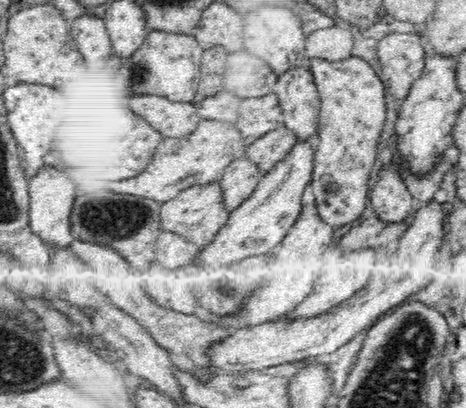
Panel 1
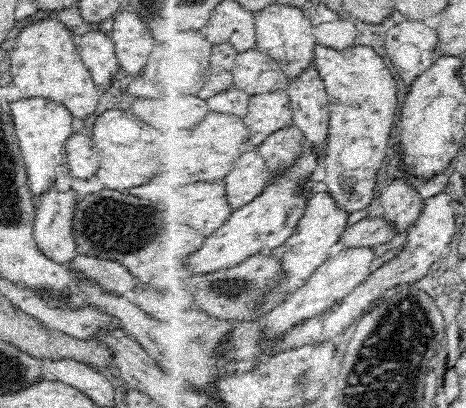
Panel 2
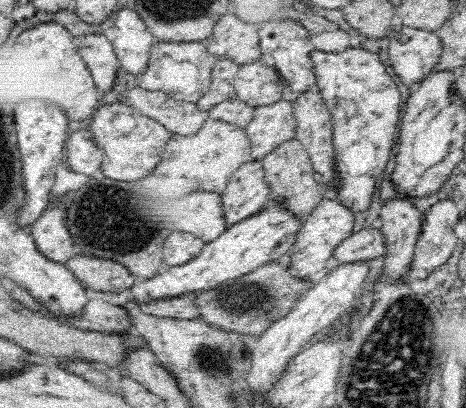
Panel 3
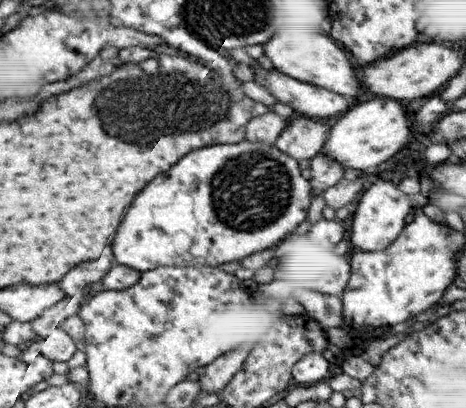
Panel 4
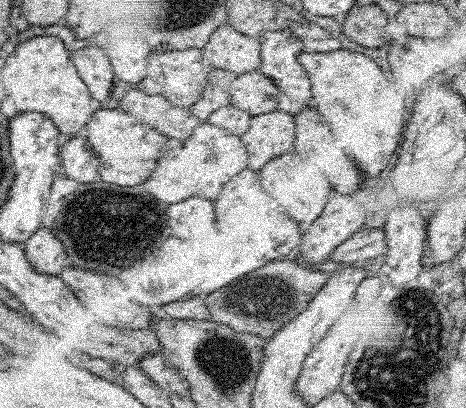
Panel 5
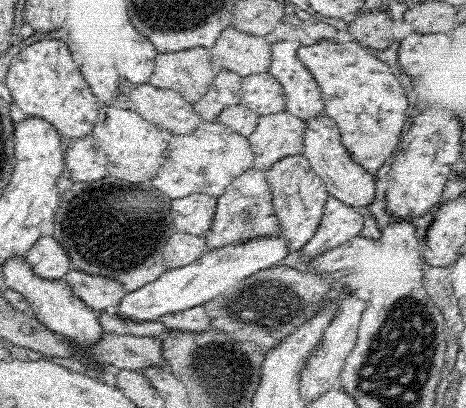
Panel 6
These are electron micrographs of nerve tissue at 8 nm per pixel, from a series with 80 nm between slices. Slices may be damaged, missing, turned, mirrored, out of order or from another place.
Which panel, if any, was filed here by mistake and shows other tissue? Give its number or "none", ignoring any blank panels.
4

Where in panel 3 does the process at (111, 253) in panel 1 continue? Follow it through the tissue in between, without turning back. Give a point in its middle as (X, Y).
(104, 275)

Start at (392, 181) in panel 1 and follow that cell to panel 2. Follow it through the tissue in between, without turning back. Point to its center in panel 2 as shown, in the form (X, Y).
(400, 203)

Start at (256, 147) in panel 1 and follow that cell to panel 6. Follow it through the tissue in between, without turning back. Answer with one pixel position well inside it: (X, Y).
(299, 197)

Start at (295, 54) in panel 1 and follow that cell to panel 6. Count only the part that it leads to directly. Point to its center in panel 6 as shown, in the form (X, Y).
(303, 99)

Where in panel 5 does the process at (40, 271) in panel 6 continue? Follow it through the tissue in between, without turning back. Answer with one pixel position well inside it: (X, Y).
(47, 254)

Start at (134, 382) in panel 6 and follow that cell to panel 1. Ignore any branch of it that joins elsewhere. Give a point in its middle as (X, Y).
(156, 407)

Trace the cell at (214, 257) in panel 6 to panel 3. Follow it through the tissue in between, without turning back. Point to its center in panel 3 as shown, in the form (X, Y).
(269, 235)

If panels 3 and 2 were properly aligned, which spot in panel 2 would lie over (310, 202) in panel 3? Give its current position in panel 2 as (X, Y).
(310, 194)

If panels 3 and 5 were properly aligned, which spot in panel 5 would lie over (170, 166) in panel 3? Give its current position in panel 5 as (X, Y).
(165, 170)

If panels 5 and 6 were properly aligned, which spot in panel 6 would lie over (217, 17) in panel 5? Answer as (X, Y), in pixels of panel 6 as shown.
(222, 13)

